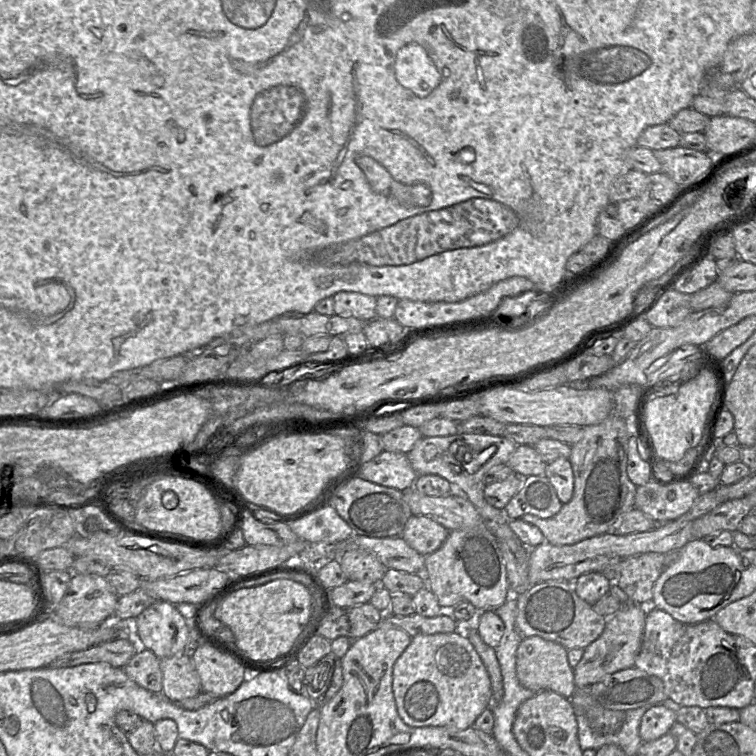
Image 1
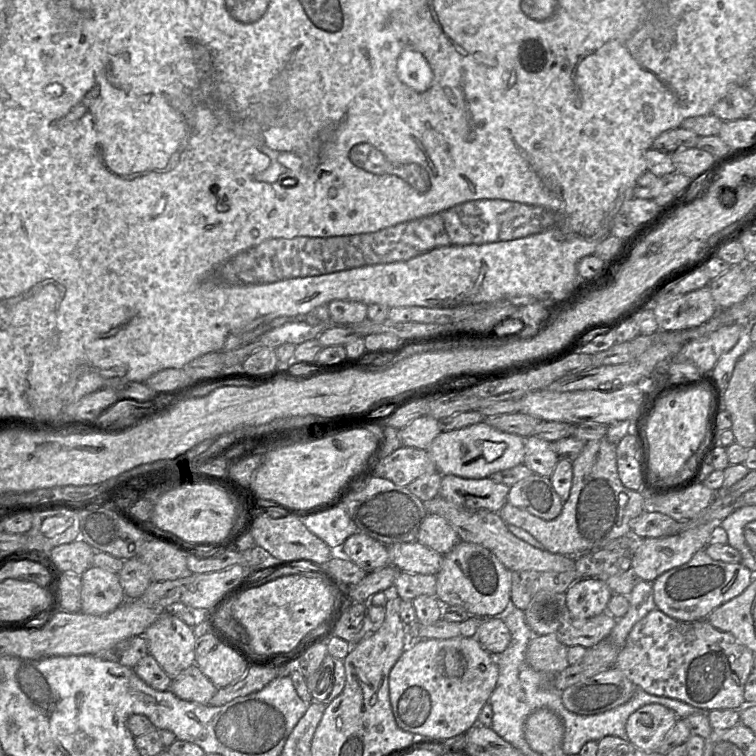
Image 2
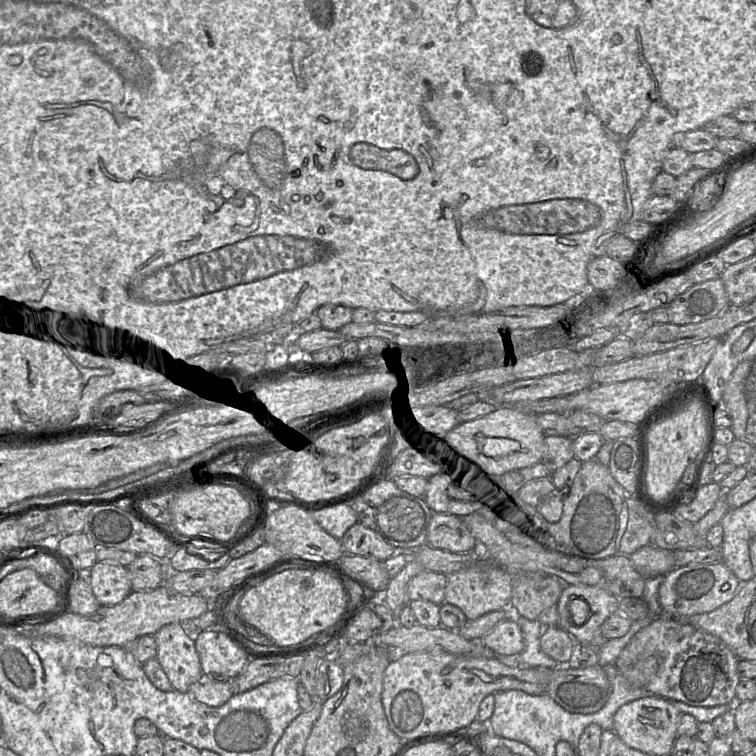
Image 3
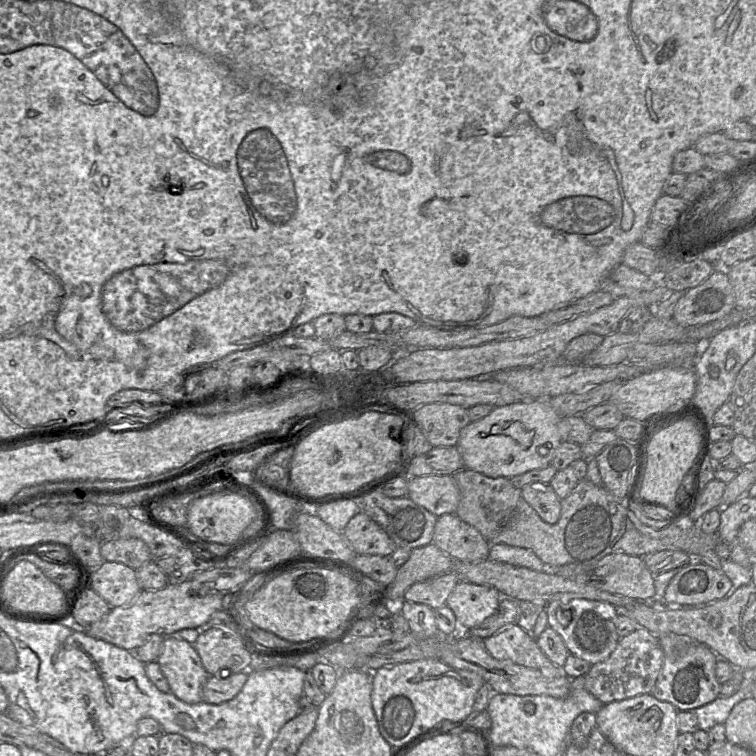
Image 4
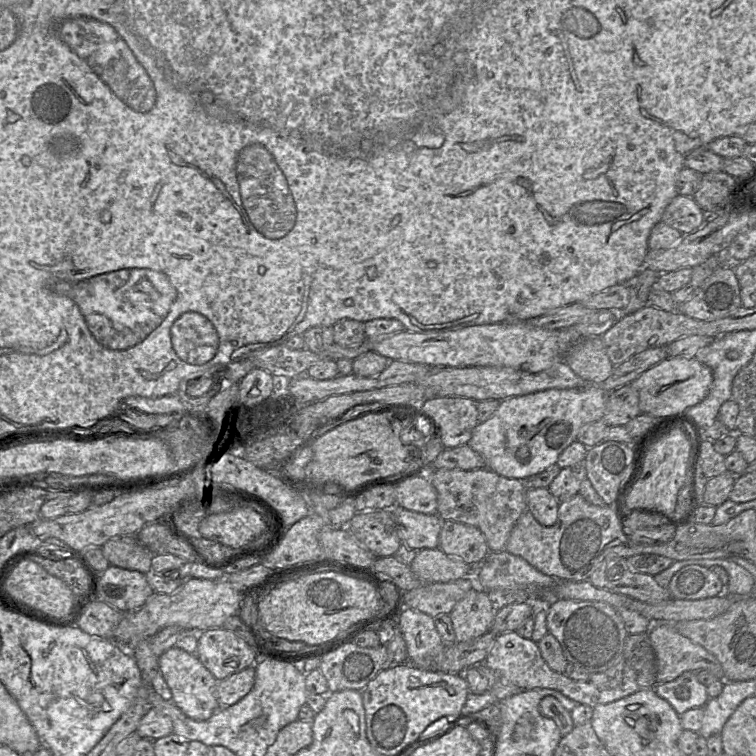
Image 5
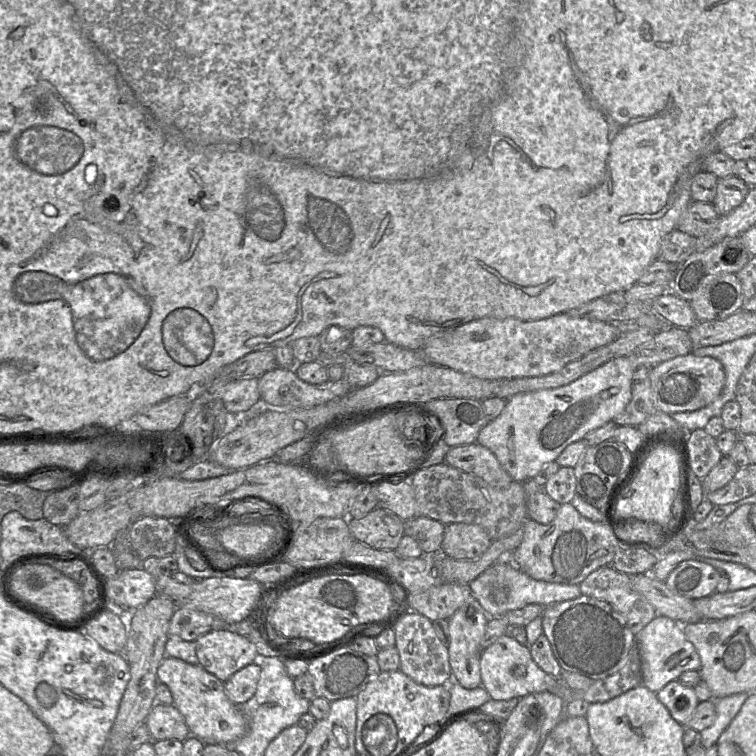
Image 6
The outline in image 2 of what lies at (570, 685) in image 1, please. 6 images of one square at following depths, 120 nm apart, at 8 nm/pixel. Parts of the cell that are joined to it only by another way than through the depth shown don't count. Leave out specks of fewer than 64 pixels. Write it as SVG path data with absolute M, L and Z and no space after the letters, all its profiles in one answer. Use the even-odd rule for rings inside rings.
M534 635L526 650L526 660L536 671L558 674L567 668L568 648L555 635Z

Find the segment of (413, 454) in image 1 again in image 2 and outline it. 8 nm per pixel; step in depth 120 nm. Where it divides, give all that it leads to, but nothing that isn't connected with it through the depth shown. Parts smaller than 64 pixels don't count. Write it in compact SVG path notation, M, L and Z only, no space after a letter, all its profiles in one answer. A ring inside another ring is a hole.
M484 420L458 430L441 432L428 452L442 475L455 475L466 479L485 479L492 474L523 464L525 439L502 432Z

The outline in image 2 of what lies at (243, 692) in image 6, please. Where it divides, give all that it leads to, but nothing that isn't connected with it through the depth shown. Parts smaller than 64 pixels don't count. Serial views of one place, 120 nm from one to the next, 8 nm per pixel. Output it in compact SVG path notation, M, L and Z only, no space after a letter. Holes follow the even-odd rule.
M193 664L172 679L170 691L186 701L209 705L219 689Z

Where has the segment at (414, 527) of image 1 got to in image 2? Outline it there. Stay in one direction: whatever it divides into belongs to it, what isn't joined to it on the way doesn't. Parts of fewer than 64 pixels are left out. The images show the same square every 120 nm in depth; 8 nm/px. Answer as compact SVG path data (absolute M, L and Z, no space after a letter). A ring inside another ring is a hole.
M427 514L421 523L417 541L441 555L445 555L460 542L460 539L443 517Z

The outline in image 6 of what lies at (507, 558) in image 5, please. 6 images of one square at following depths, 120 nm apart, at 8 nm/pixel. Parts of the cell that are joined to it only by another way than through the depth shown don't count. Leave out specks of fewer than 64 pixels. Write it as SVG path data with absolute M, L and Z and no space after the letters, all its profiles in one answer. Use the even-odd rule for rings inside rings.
M503 558L488 567L468 585L471 589L472 596L480 603L489 617L500 617L508 611L522 608L528 604L540 604L546 607L555 603L572 600L582 595L579 585L567 585L535 580L518 569L506 558ZM494 587L507 588L507 600L505 602L496 603L491 599L491 591Z

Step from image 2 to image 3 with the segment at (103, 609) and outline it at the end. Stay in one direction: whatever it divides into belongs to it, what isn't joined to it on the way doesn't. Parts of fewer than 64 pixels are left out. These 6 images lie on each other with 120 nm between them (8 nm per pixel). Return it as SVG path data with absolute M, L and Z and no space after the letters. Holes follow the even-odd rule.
M96 562L87 575L101 606L115 606L132 592L128 570L119 564Z

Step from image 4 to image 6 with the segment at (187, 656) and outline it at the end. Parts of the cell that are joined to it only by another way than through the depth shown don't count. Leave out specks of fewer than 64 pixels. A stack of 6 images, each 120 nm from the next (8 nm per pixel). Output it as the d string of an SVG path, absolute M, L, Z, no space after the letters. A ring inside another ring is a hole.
M165 656L158 667L157 680L170 689L173 705L184 717L191 736L201 739L205 744L227 745L247 733L247 720L239 706L227 697L224 682L201 666Z

